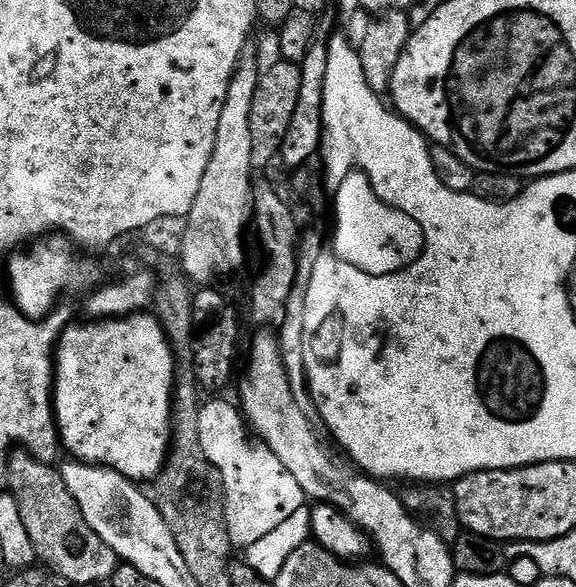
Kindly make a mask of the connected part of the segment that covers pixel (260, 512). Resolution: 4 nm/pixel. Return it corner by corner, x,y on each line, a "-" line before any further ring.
231,401
202,402
200,439
209,463
223,476
224,515
231,544
236,550
245,551
304,508
305,496
281,460
256,440
240,406

